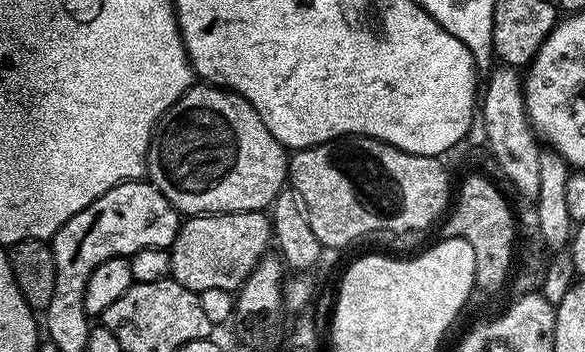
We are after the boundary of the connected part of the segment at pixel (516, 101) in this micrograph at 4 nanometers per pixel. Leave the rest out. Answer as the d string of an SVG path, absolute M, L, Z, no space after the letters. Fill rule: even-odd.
M500 65L490 71L487 91L481 94L481 121L485 124L486 149L491 149L499 170L527 197L537 196L541 181L541 142L527 119L527 105L523 103L523 83L512 67Z

